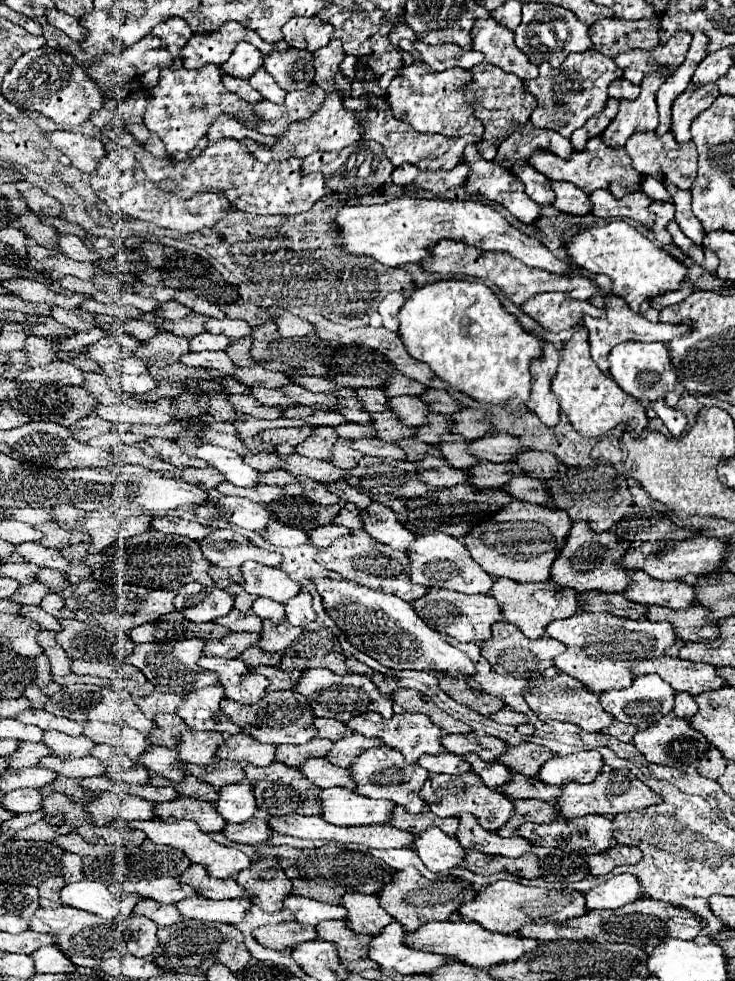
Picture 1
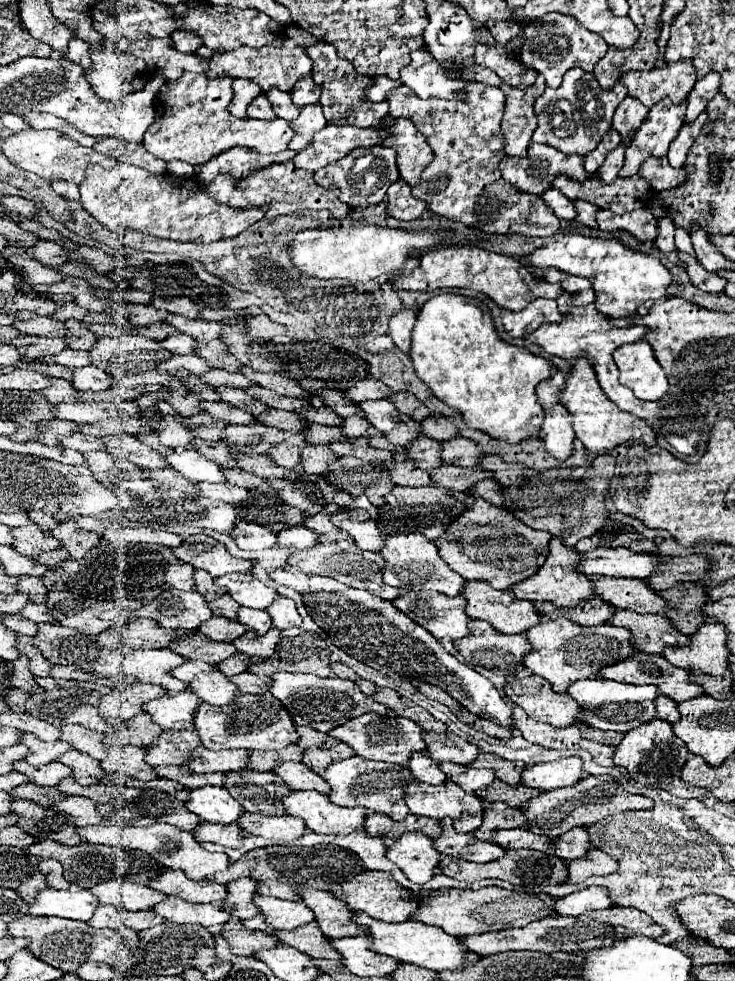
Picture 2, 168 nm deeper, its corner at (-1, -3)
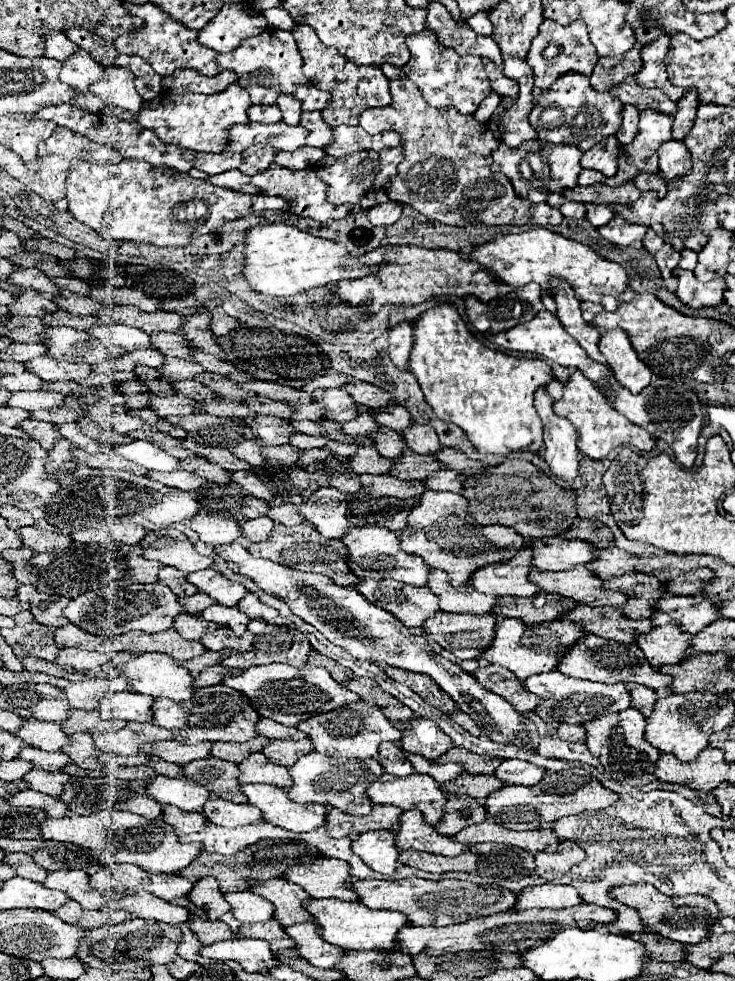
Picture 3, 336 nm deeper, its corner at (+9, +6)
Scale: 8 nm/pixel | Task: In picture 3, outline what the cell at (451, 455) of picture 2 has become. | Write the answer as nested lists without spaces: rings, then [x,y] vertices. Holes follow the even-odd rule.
[[[415,424],[415,428],[409,428],[403,432],[407,446],[417,454],[437,454],[443,446],[439,442],[439,434],[431,426]]]

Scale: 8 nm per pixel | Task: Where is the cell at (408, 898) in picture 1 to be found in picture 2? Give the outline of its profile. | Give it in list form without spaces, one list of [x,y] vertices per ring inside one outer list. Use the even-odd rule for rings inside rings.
[[[365,871],[359,873],[359,877],[353,877],[351,881],[337,883],[329,889],[329,893],[337,899],[341,899],[345,905],[349,905],[351,911],[363,911],[373,919],[387,921],[387,923],[401,923],[411,917],[411,913],[417,911],[417,901],[409,899],[411,891],[399,887],[393,877],[385,871]]]

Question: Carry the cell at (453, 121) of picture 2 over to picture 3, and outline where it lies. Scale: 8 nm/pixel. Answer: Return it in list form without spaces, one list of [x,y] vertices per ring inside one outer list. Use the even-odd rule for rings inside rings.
[[[409,78],[393,80],[389,82],[391,90],[391,104],[383,108],[367,108],[359,116],[359,126],[369,132],[383,132],[383,130],[395,130],[401,134],[401,140],[405,142],[405,160],[399,164],[399,174],[391,184],[387,186],[387,196],[395,202],[409,204],[429,220],[451,224],[451,226],[497,226],[497,224],[517,224],[517,226],[557,226],[563,220],[563,214],[557,212],[557,208],[551,208],[549,204],[533,204],[527,198],[521,198],[511,188],[511,182],[499,174],[493,172],[491,166],[491,152],[497,150],[499,140],[493,136],[493,132],[487,128],[485,122],[477,120],[475,114],[461,114],[453,106],[447,110],[439,110],[429,106],[421,96],[415,84]]]

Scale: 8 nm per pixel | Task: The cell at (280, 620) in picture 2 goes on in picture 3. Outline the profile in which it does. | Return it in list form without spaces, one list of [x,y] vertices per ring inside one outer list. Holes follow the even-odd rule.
[[[247,594],[239,604],[237,608],[241,608],[243,612],[247,612],[247,616],[251,618],[259,618],[259,620],[265,620],[265,622],[271,622],[279,612],[267,604],[261,602],[261,598],[257,594]]]

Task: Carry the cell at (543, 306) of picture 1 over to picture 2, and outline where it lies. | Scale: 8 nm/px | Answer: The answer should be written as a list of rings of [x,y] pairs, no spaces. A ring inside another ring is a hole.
[[[537,299],[531,305],[527,305],[523,311],[501,311],[503,329],[511,337],[523,337],[533,333],[543,323],[557,323],[561,321],[561,315],[557,311],[557,303],[551,299]]]

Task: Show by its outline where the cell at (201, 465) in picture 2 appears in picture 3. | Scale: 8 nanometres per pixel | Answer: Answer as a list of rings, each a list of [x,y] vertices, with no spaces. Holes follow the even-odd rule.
[[[133,440],[129,444],[121,444],[115,448],[115,452],[149,470],[165,470],[165,472],[181,470],[181,464],[175,460],[175,456],[171,456],[169,452],[147,440]]]

